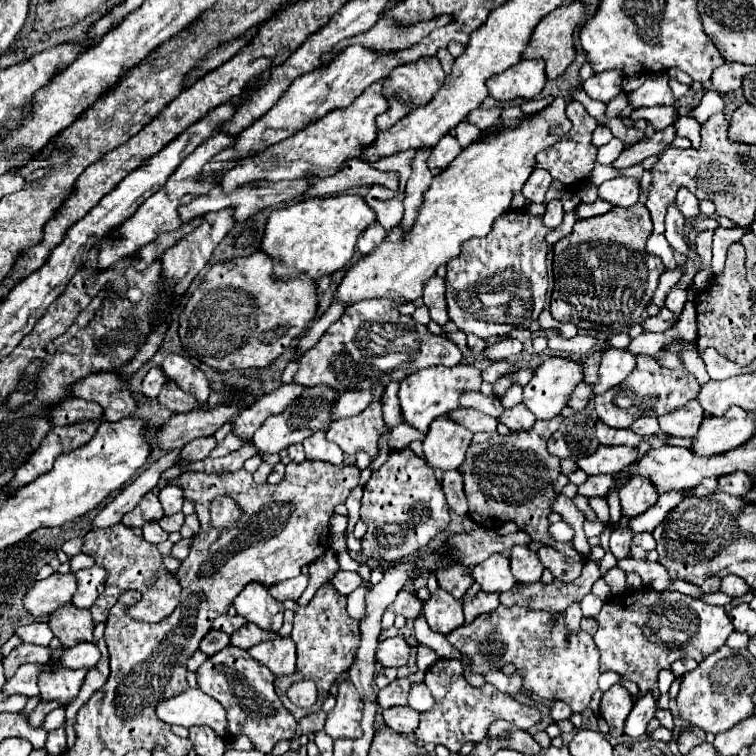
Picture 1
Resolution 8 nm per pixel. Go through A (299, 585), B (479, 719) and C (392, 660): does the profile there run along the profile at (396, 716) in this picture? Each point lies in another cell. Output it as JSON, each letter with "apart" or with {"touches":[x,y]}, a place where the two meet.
{"A":"apart","B":{"touches":[418,723]},"C":"apart"}

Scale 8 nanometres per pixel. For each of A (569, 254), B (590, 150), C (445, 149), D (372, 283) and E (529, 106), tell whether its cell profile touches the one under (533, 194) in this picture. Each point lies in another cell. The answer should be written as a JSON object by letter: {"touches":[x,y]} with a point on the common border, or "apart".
{"A":"apart","B":{"touches":[545,170]},"C":"apart","D":{"touches":[527,179]},"E":"apart"}

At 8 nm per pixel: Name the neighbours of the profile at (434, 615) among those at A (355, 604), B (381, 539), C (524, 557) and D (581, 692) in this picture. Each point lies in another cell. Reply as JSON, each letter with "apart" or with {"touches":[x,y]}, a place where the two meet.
{"A":"apart","B":"apart","C":"apart","D":{"touches":[455,628]}}

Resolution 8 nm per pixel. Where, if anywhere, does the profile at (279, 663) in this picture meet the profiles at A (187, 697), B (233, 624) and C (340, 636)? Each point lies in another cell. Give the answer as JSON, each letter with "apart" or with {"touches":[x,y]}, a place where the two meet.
{"A":"apart","B":"apart","C":{"touches":[295,660]}}

